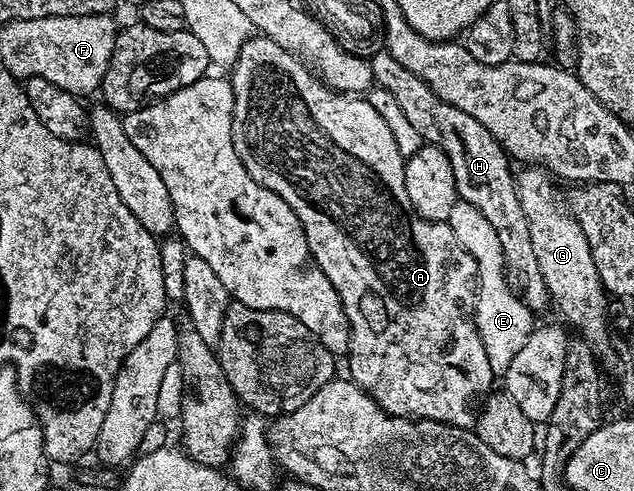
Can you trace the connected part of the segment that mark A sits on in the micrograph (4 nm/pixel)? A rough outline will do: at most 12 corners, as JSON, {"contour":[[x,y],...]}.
{"contour":[[267,36],[231,138],[349,323],[348,379],[472,429],[477,263],[365,98]]}

